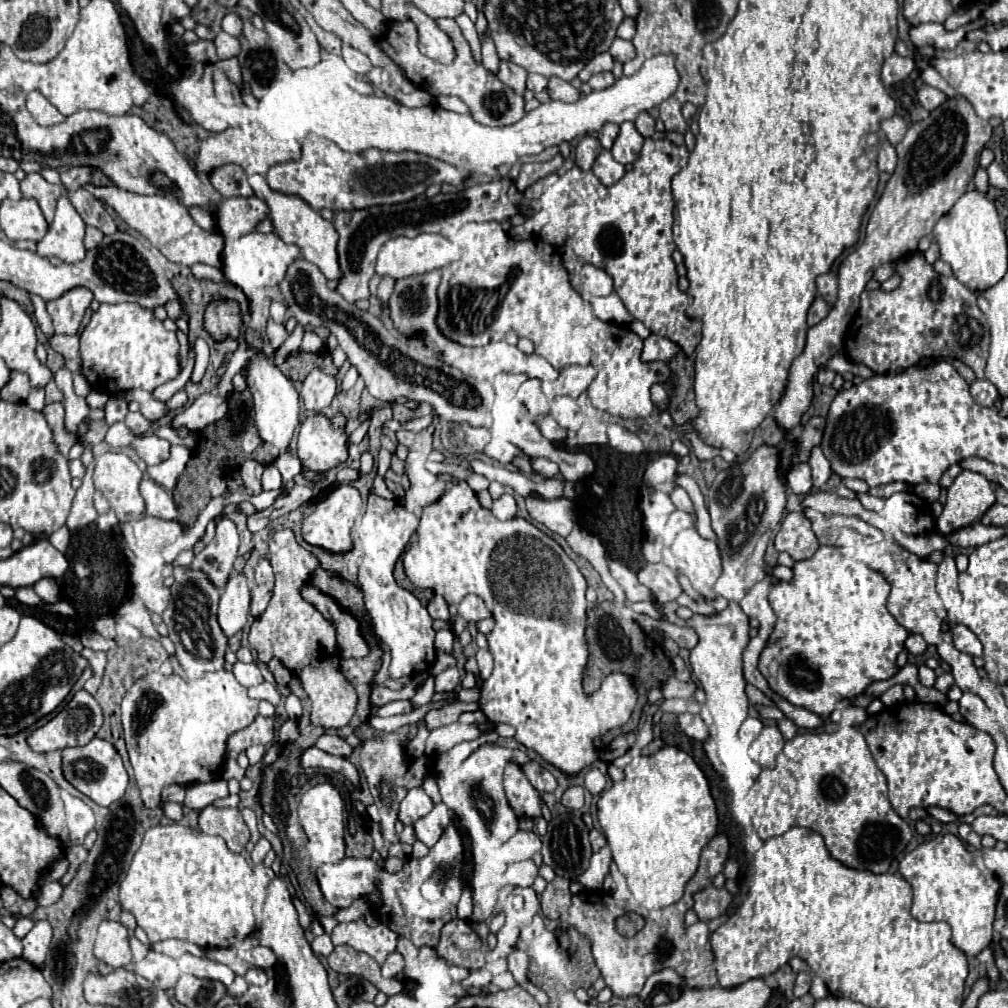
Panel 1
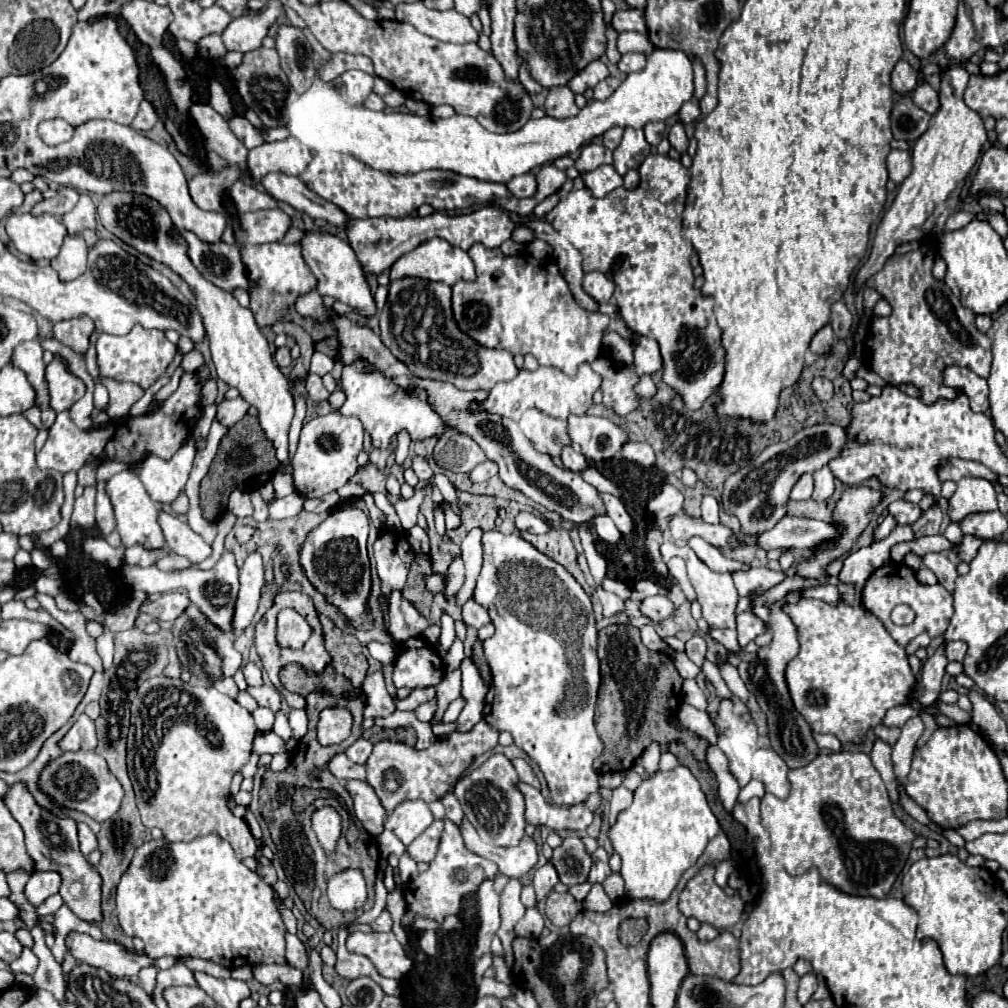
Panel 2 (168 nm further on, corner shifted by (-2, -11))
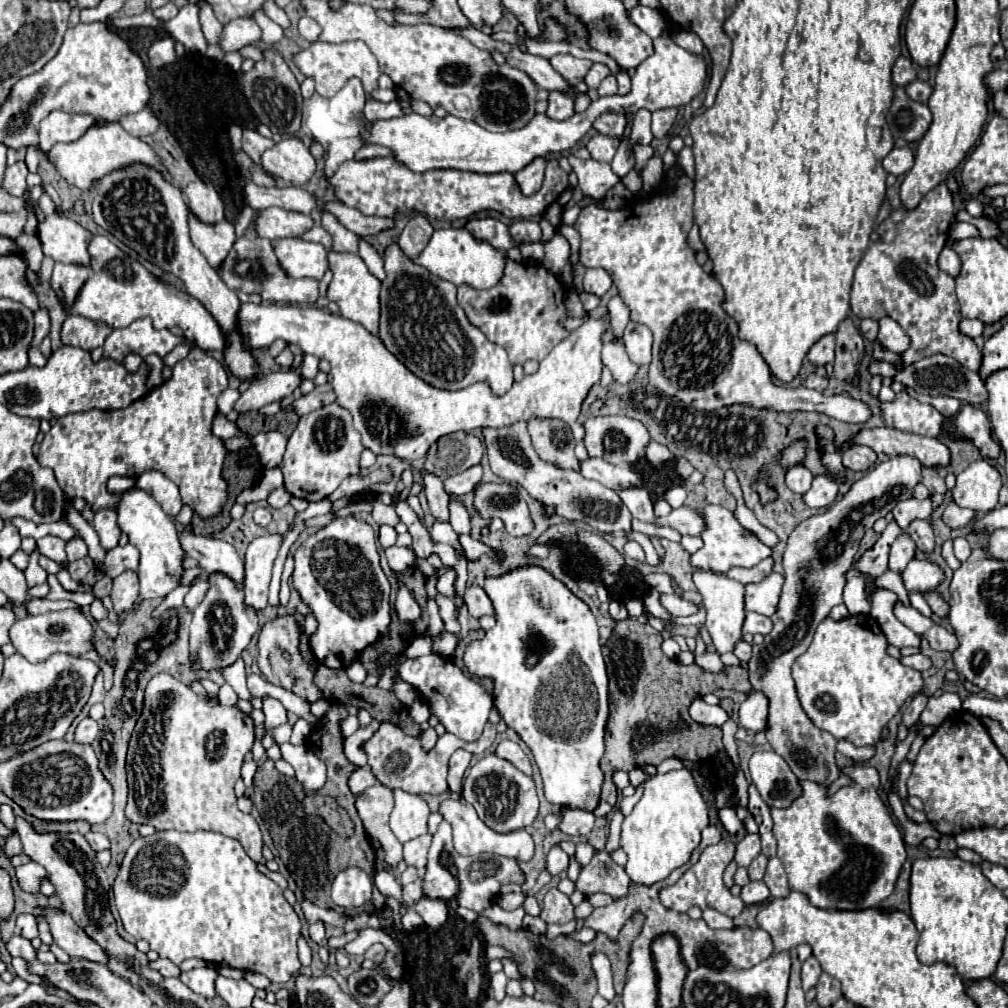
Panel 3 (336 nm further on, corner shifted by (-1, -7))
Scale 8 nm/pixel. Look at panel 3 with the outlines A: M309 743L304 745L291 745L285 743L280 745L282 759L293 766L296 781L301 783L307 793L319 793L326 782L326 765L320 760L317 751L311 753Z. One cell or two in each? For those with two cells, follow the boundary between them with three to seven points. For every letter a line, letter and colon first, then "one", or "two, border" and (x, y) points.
A: one

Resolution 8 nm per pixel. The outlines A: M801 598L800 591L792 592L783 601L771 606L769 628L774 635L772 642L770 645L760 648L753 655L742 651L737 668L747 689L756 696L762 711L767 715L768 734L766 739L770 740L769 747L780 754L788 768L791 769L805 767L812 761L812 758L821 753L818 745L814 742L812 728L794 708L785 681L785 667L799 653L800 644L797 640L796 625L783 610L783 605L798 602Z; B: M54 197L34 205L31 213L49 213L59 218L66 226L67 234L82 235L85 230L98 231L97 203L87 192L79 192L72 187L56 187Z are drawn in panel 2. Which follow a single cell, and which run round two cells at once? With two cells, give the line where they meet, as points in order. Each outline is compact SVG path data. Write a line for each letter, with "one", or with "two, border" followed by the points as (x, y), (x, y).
A: one
B: two, border (81, 192), (74, 206), (59, 218)

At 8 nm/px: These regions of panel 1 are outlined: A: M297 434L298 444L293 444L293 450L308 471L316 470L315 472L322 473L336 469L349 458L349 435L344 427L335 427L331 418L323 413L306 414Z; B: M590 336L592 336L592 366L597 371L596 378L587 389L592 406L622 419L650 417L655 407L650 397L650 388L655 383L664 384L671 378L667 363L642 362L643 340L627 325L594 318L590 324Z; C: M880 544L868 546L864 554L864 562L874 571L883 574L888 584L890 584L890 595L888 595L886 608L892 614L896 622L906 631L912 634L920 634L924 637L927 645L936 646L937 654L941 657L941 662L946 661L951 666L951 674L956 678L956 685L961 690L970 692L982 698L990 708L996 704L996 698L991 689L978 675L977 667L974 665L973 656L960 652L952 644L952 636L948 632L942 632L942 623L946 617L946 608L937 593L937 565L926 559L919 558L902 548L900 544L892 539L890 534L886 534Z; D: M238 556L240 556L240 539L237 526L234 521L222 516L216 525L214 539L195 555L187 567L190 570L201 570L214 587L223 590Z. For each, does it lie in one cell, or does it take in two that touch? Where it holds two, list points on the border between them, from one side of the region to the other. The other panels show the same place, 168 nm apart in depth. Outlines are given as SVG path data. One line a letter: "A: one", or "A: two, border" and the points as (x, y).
A: one
B: one
C: one
D: one

